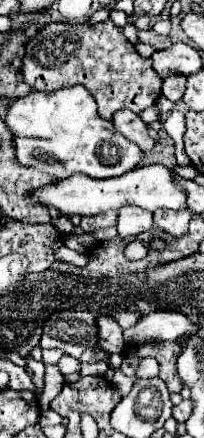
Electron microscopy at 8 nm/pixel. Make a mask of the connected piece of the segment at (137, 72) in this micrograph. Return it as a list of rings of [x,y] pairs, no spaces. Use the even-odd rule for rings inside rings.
[[[111,20],[97,26],[85,24],[63,24],[53,22],[39,30],[35,38],[25,44],[25,56],[21,66],[23,80],[33,90],[55,92],[65,86],[83,84],[97,102],[99,116],[111,120],[111,116],[127,108],[135,114],[153,106],[161,94],[161,78],[153,74],[151,60],[137,54],[135,46],[125,38],[123,30]]]

